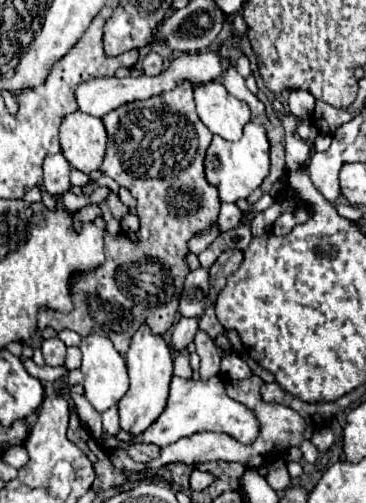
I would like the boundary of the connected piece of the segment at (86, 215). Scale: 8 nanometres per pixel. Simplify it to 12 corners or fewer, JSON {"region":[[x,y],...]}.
{"region":[[88,204],[74,216],[74,230],[102,216],[98,204]]}

